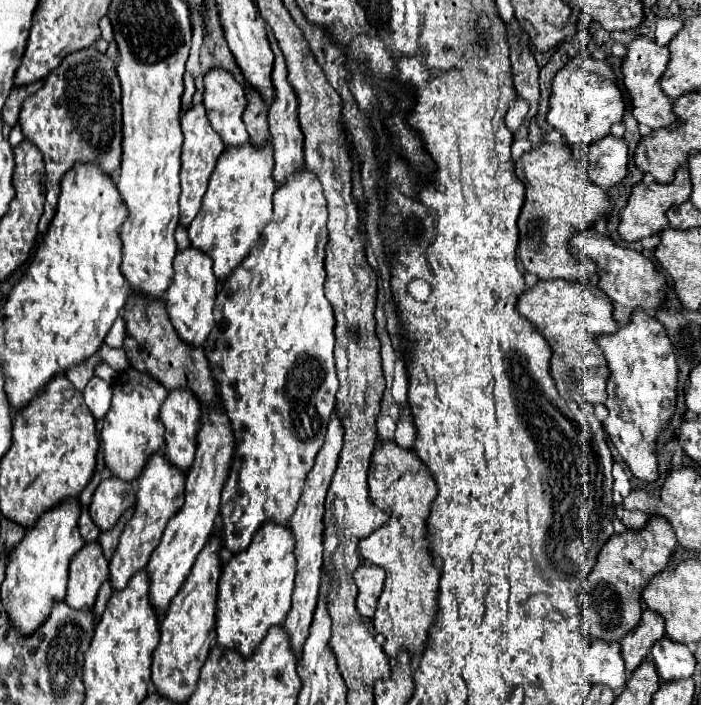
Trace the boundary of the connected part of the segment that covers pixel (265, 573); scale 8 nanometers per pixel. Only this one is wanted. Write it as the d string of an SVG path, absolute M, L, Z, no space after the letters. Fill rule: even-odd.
M265 523L251 545L233 555L223 567L217 593L217 645L237 651L243 659L251 657L271 627L281 625L291 607L291 591L295 581L295 555L291 551L291 531L277 523Z

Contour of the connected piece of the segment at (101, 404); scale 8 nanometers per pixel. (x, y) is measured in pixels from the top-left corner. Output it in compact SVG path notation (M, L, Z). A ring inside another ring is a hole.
M93 377L83 391L83 399L85 399L85 405L89 407L89 411L93 413L93 417L97 421L101 421L111 407L111 383L107 383L99 377Z

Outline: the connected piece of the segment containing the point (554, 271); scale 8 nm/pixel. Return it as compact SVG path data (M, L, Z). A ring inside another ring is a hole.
M541 143L521 155L525 183L541 191L541 199L525 199L519 215L519 259L525 271L535 273L539 279L567 279L581 281L595 273L595 263L585 259L577 261L569 253L569 237L579 231L593 227L599 217L607 217L611 201L607 193L595 187L585 173L585 167L571 163L573 151L565 143Z

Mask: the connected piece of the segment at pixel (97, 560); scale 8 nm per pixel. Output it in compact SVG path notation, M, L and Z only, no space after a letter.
M87 543L69 567L69 587L65 603L77 611L91 611L101 585L109 577L109 563L99 543Z

